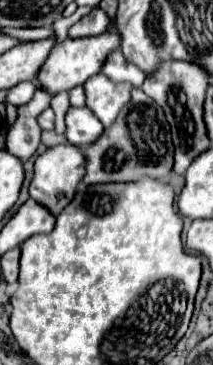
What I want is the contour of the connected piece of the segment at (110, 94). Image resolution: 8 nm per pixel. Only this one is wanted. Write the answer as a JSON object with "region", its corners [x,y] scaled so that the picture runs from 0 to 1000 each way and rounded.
{"region":[[[460,200],[394,227],[404,293],[469,326],[488,353],[516,353],[554,304],[610,277],[610,249],[620,238],[601,227],[535,233],[498,205]]]}

